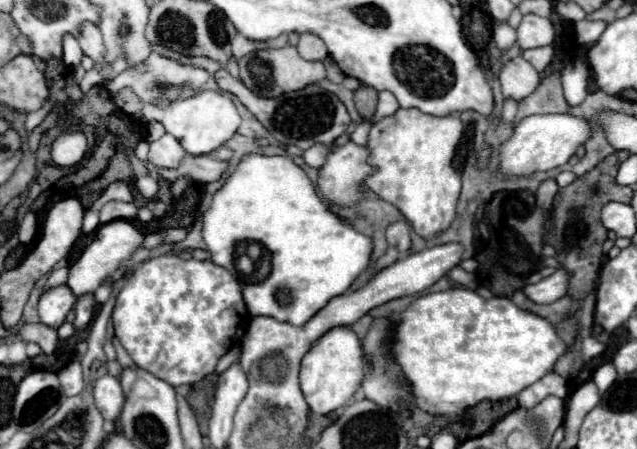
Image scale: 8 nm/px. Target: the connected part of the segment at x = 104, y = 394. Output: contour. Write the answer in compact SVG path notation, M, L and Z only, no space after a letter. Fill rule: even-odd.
M109 374L101 376L99 378L99 412L101 412L101 416L105 420L115 422L117 416L121 414L123 402L125 402L125 394L119 384L119 378L109 376Z

